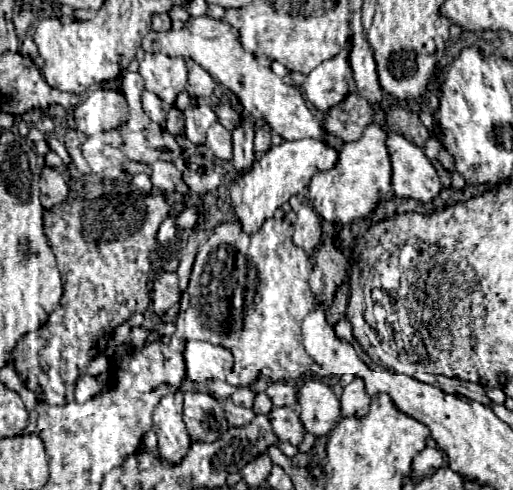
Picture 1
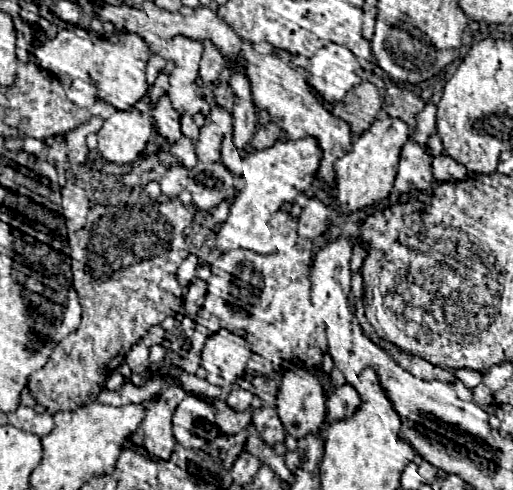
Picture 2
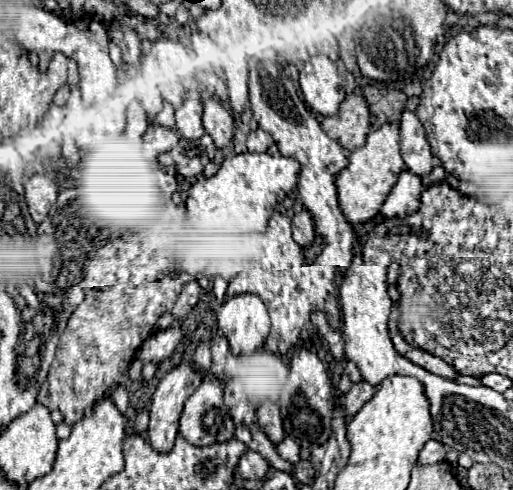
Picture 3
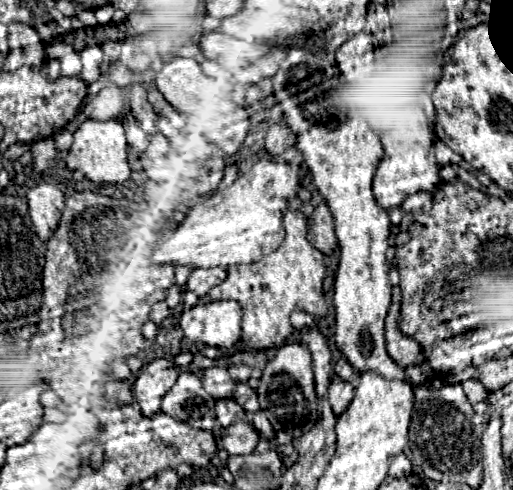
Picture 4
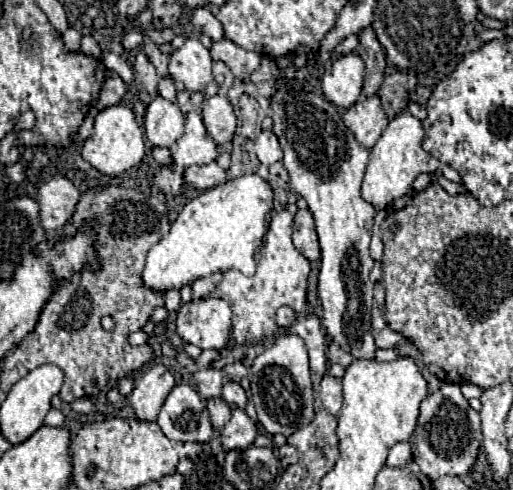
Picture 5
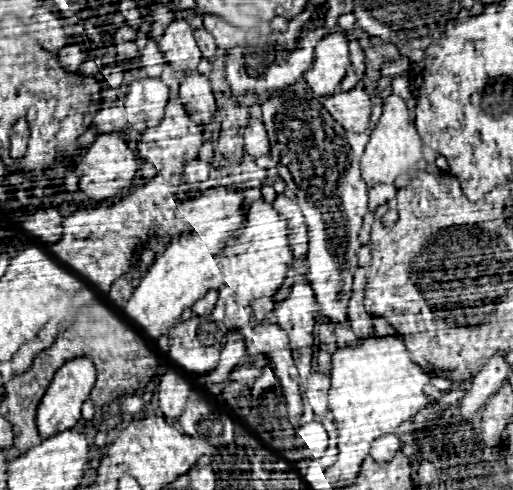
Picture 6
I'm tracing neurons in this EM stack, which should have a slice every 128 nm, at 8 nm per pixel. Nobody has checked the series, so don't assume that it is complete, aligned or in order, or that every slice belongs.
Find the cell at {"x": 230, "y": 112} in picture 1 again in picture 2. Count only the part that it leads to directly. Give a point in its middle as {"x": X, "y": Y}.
{"x": 225, "y": 98}

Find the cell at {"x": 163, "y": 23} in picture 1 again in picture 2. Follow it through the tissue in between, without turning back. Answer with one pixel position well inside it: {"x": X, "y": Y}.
{"x": 169, "y": 3}

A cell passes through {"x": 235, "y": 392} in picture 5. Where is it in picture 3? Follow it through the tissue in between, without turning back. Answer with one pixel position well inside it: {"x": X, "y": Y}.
{"x": 269, "y": 418}

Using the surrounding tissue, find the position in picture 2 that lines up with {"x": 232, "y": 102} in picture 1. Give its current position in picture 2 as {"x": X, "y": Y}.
{"x": 239, "y": 93}

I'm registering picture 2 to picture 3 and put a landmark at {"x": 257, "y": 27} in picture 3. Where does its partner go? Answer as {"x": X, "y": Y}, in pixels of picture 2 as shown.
{"x": 279, "y": 5}

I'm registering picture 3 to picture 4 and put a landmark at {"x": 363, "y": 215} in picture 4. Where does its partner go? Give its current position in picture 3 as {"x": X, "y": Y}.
{"x": 335, "y": 223}

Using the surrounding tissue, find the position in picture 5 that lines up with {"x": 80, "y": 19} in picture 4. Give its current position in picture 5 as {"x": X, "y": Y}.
{"x": 90, "y": 3}

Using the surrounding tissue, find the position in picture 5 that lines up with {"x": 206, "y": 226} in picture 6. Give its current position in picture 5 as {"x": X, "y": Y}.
{"x": 224, "y": 229}

